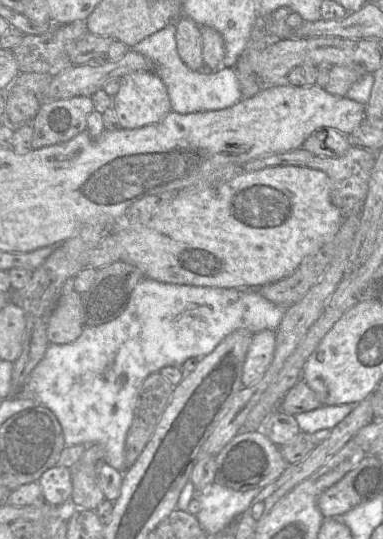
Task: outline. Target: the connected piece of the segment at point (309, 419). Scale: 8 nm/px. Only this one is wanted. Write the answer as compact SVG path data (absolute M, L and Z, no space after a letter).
M341 404L320 406L311 411L301 412L295 415L301 431L314 434L321 429L333 429L356 406L356 404Z

